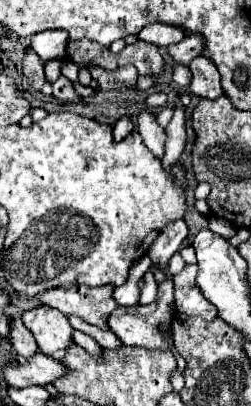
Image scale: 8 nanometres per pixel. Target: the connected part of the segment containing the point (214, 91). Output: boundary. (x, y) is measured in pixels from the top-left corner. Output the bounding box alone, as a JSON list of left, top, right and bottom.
[188,56,222,100]

